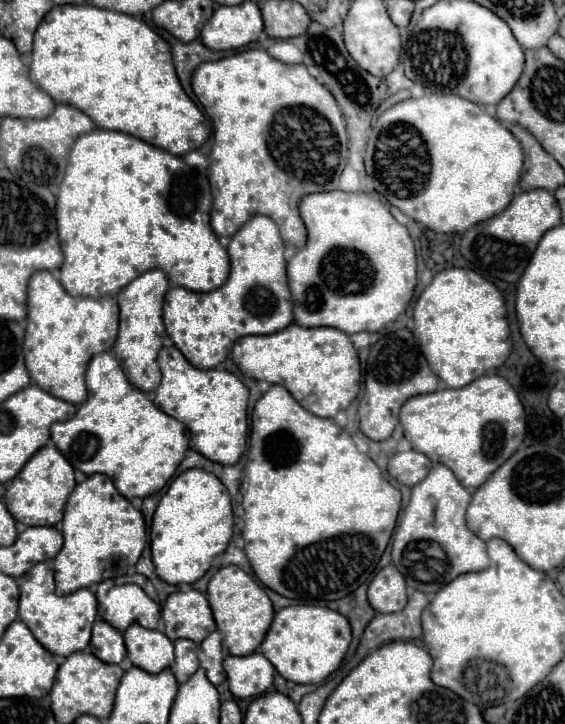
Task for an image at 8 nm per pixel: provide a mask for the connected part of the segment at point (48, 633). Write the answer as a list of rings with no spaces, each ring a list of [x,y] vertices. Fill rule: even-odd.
[[[40,562],[34,564],[19,582],[18,618],[30,628],[36,640],[56,656],[70,656],[90,646],[90,632],[96,620],[96,596],[88,590],[76,590],[68,596],[58,596],[52,570]]]

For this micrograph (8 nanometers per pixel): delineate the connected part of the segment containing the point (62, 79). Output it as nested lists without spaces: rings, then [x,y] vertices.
[[[64,4],[52,8],[34,34],[30,80],[54,102],[80,108],[98,128],[128,132],[152,146],[172,152],[174,156],[198,150],[210,136],[210,130],[204,124],[204,114],[178,82],[168,43],[148,24],[122,12],[102,10],[88,4]]]

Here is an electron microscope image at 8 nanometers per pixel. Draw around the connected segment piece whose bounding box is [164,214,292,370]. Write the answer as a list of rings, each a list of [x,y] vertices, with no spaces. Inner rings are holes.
[[[252,216],[230,240],[230,276],[224,286],[212,292],[190,292],[186,288],[170,288],[164,300],[164,326],[176,348],[184,354],[184,358],[200,370],[216,368],[224,362],[230,346],[250,334],[274,334],[286,328],[292,322],[292,298],[286,280],[286,260],[284,260],[284,242],[280,238],[278,226],[268,216]]]

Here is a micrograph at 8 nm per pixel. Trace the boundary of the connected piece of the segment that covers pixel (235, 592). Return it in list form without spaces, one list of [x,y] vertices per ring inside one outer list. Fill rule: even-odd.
[[[224,566],[220,568],[210,584],[208,584],[208,602],[214,614],[214,620],[218,624],[218,630],[222,634],[222,650],[224,654],[232,656],[246,656],[258,650],[262,644],[272,618],[274,618],[274,608],[268,598],[268,594],[262,590],[262,586],[248,576],[244,570],[238,566]]]

